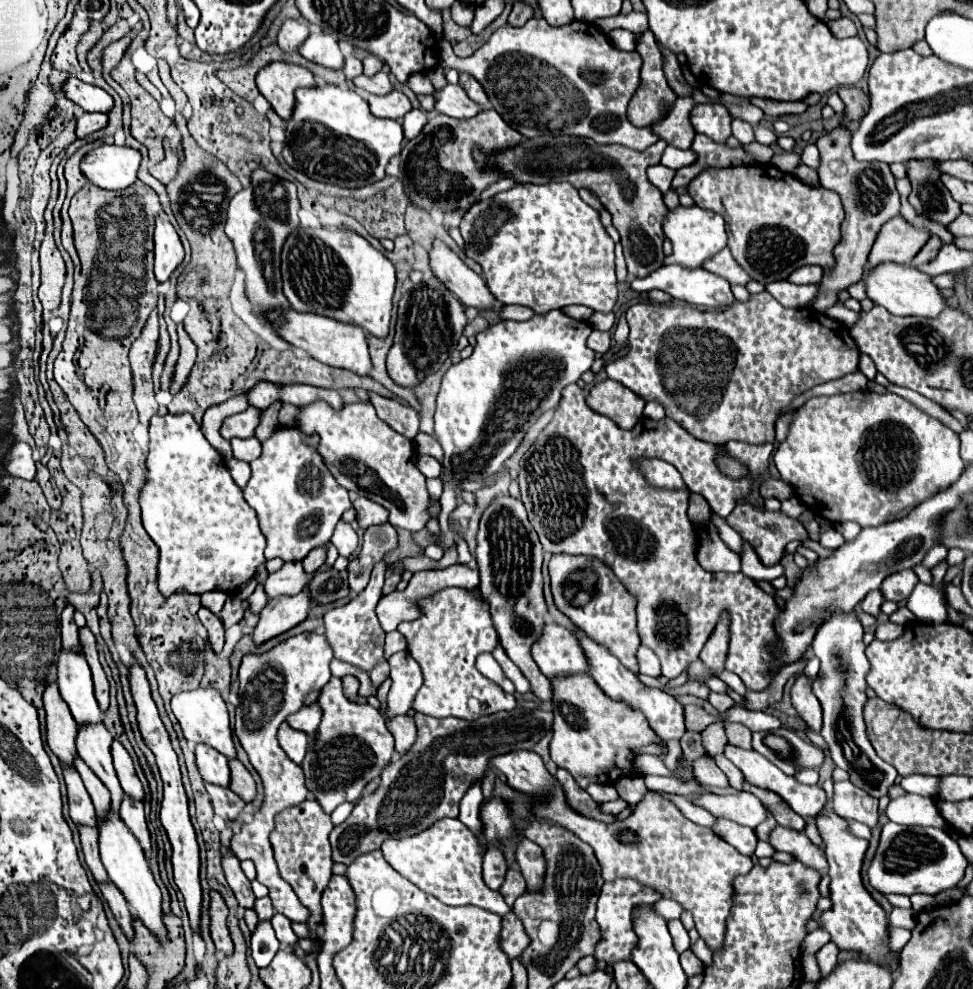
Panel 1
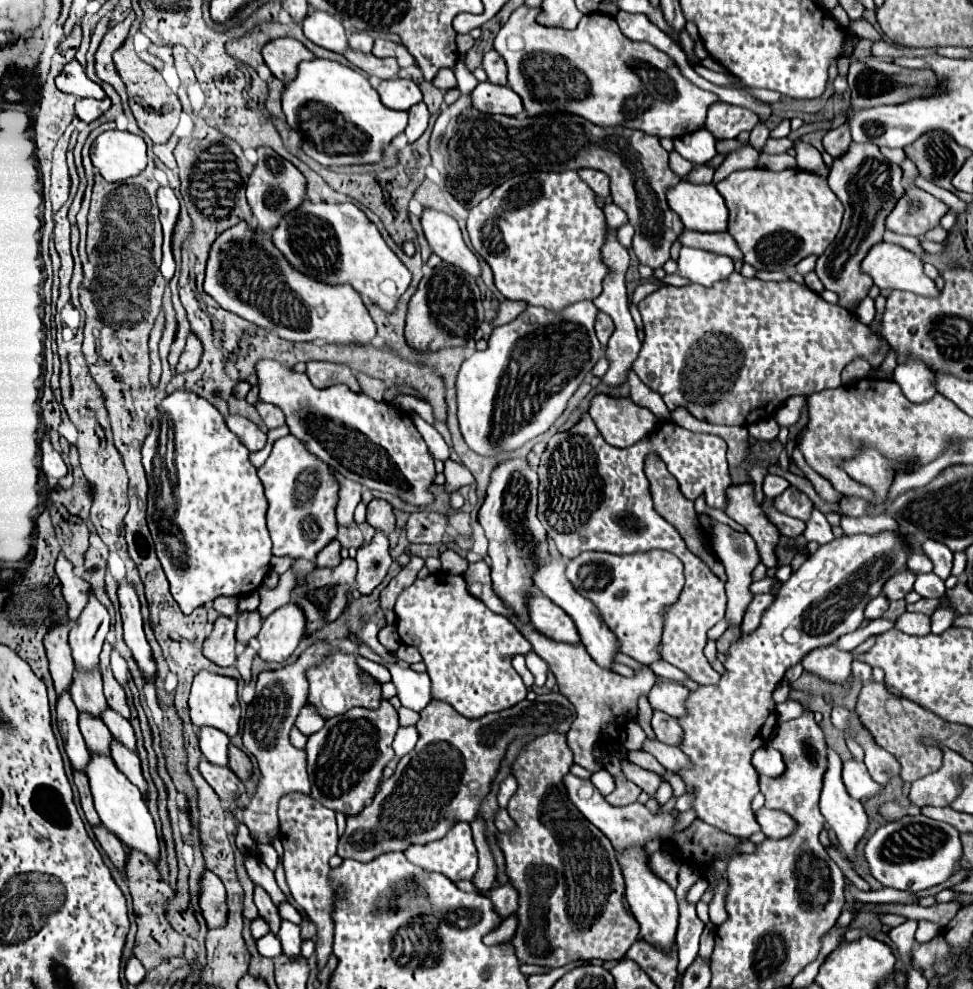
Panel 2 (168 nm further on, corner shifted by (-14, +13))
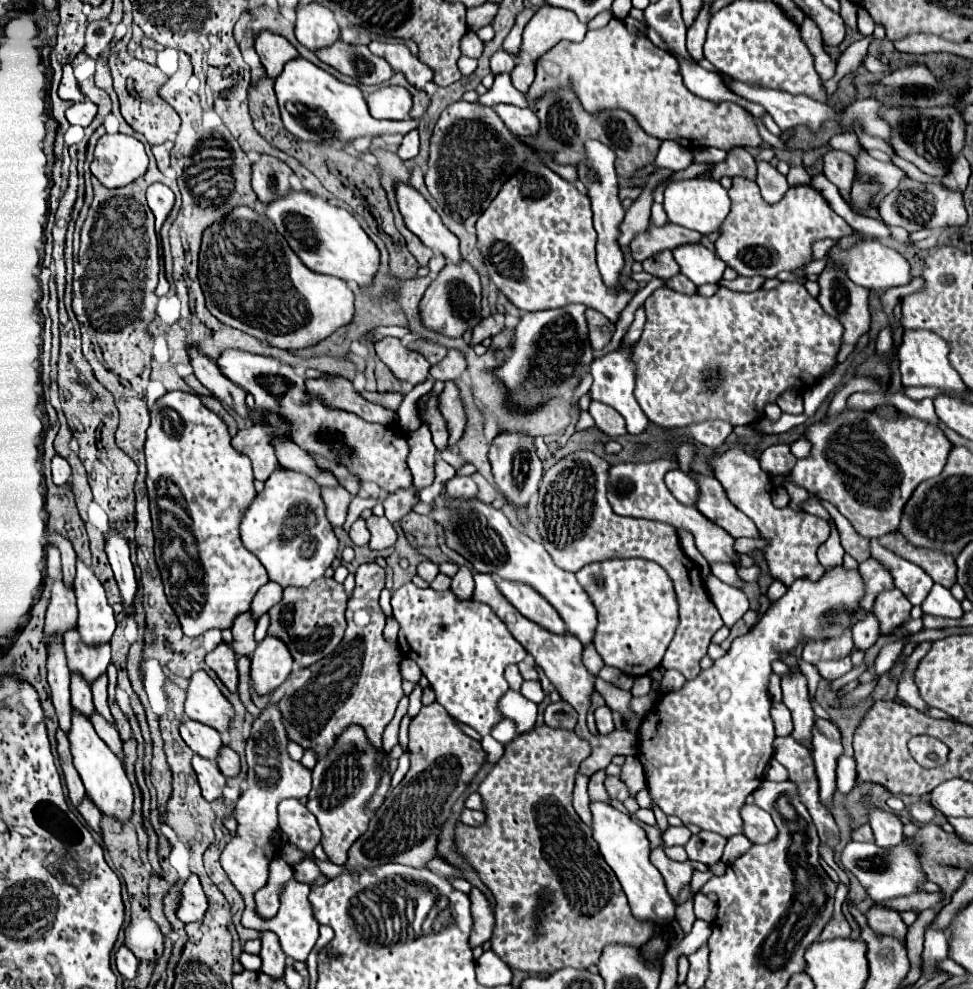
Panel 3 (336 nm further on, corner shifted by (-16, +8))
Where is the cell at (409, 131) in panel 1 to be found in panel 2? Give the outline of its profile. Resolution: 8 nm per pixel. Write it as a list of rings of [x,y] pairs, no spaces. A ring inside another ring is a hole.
[[[416,103],[416,105],[410,107],[408,115],[410,115],[410,121],[408,121],[408,127],[406,127],[404,133],[406,133],[408,141],[412,143],[426,131],[428,119],[430,119],[430,111],[428,111],[428,107],[424,103]]]

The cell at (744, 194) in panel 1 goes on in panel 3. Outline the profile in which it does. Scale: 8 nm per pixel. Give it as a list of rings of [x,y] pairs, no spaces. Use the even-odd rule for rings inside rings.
[[[734,176],[732,178],[732,188],[728,190],[728,194],[730,194],[730,200],[732,200],[732,210],[726,216],[724,226],[720,226],[720,238],[714,242],[714,248],[716,248],[716,256],[728,268],[738,272],[738,276],[774,278],[782,270],[790,272],[790,270],[794,270],[802,264],[808,264],[810,262],[810,248],[816,240],[824,240],[824,238],[840,240],[848,234],[852,234],[852,228],[838,214],[832,212],[828,202],[812,186],[794,186],[786,192],[782,202],[768,204],[760,196],[760,190],[758,190],[756,182],[752,182],[748,178],[742,178],[742,176]]]

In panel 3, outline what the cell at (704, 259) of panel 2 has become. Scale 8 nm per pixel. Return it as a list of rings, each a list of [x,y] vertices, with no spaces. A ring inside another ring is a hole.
[[[684,244],[674,250],[674,260],[680,266],[680,272],[688,276],[696,286],[716,284],[722,280],[726,264],[704,244]]]

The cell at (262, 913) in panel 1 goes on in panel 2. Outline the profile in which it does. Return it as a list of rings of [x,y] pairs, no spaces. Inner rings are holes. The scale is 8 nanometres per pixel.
[[[282,921],[280,929],[278,929],[278,937],[282,941],[282,953],[286,957],[296,957],[300,955],[300,947],[302,947],[302,937],[300,937],[300,929],[290,923],[290,921]]]

